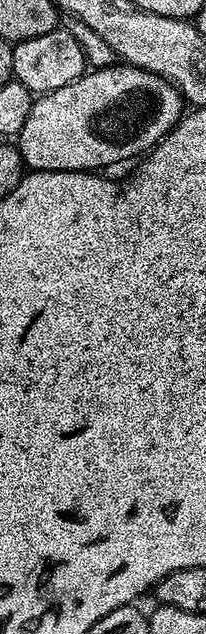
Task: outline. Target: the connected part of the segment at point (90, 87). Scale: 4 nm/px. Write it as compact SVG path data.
M115 62L107 68L95 68L80 78L60 86L60 90L43 92L35 99L28 119L18 132L16 147L27 169L36 172L94 172L106 170L109 164L122 164L133 156L141 157L157 146L170 129L182 119L184 101L175 84L133 64Z

